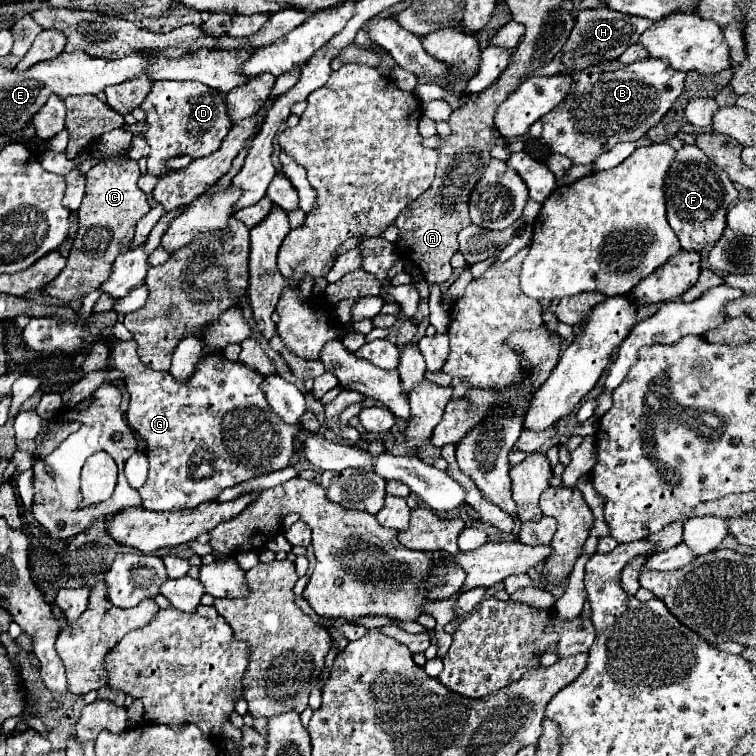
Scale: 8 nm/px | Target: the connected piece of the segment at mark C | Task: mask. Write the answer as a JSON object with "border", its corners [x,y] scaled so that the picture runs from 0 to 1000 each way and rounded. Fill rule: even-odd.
{"border":[[[168,206],[142,209],[136,217],[115,228],[115,249],[104,275],[104,304],[97,317],[86,357],[67,373],[60,386],[94,399],[131,381],[147,362],[149,341],[173,325],[179,296],[200,278],[192,254],[181,246],[187,228],[179,212]]]}

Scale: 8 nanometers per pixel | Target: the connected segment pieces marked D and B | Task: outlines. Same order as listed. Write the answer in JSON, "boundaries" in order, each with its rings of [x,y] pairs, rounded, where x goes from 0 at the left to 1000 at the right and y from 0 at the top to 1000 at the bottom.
{"boundaries":[[[[205,106],[192,135],[184,143],[194,151],[194,190],[200,193],[200,204],[194,206],[194,225],[202,233],[221,228],[218,212],[234,204],[247,204],[253,209],[282,204],[306,172],[306,161],[298,151],[295,124],[263,108]]],[[[853,77],[832,87],[813,82],[792,85],[776,93],[758,93],[758,114],[747,132],[721,151],[716,185],[731,198],[750,206],[758,217],[782,217],[792,204],[819,188],[840,188],[866,167],[903,122],[906,95],[896,95],[885,82]]]]}

